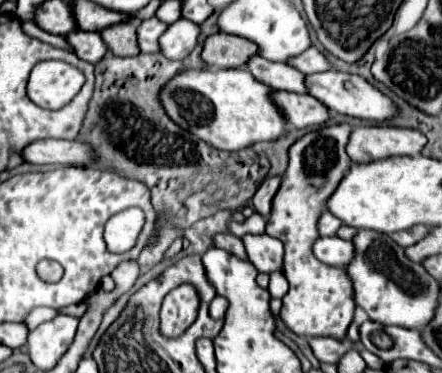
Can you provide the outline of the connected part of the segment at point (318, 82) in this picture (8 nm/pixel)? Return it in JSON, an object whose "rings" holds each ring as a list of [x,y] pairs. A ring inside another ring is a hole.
{"rings":[[[327,70],[321,74],[309,74],[305,76],[305,86],[309,86],[309,94],[317,98],[321,104],[325,104],[329,110],[347,114],[347,116],[357,116],[363,120],[387,120],[397,114],[395,104],[381,94],[373,84],[369,84],[365,78],[347,74],[347,72],[337,72],[337,70]]]}

